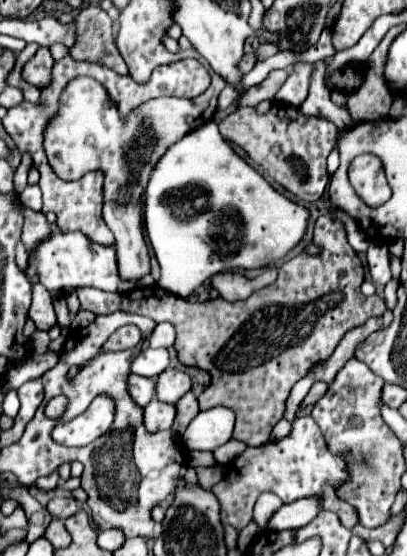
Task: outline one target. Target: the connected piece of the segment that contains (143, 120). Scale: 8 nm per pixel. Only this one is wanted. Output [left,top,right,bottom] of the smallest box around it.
[45,72,225,282]

